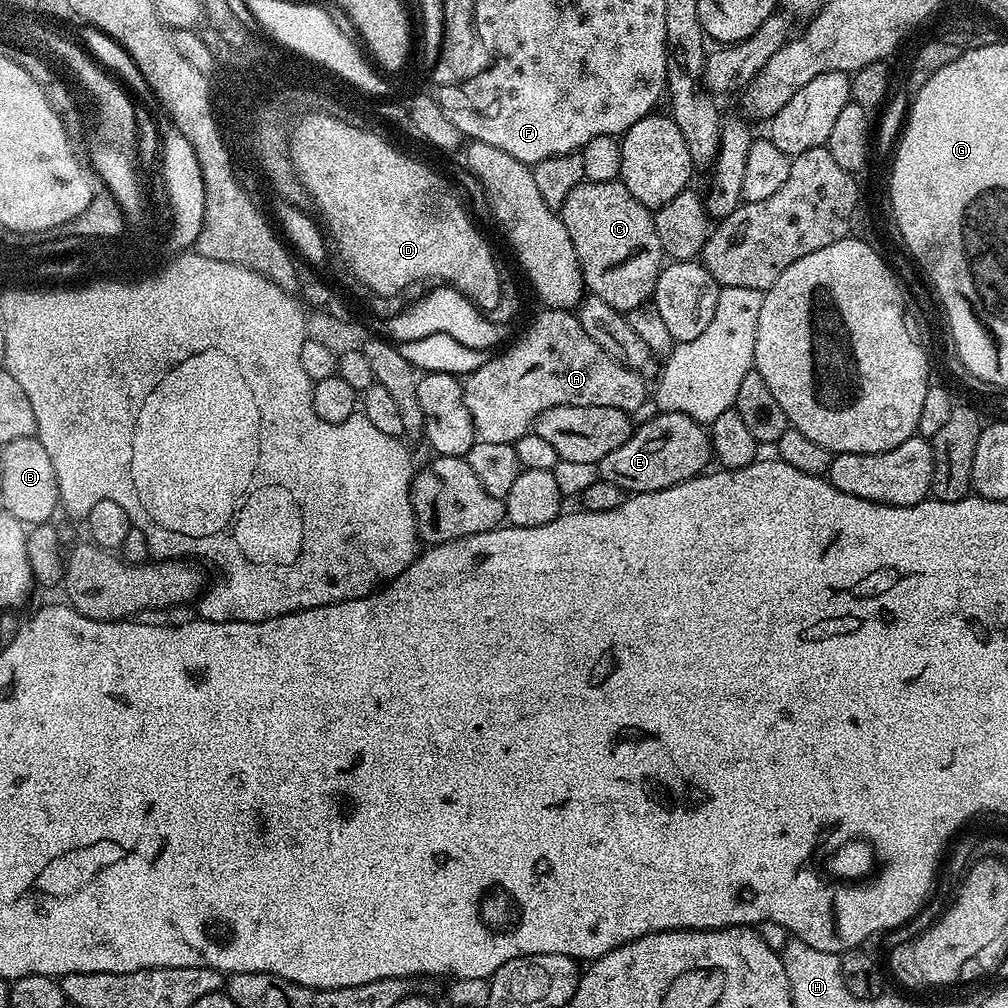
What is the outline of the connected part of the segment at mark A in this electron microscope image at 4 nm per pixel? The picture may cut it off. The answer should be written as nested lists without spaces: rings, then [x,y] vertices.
[[[548,308],[547,310],[540,311],[544,312],[537,314],[536,321],[534,321],[512,345],[509,343],[507,347],[500,350],[505,350],[505,352],[497,351],[495,354],[489,355],[485,364],[477,368],[476,372],[471,372],[463,377],[464,401],[466,402],[466,410],[470,410],[470,418],[474,422],[477,440],[515,444],[518,438],[522,438],[527,432],[533,431],[537,418],[539,418],[543,412],[550,410],[554,406],[614,406],[618,410],[632,414],[635,413],[635,408],[643,406],[644,399],[646,399],[647,396],[649,399],[649,381],[645,379],[645,377],[637,374],[634,370],[622,366],[614,358],[610,358],[610,354],[606,354],[606,350],[602,350],[602,346],[598,346],[598,342],[594,342],[594,338],[590,334],[586,334],[586,330],[582,330],[579,315],[573,314],[571,311],[562,308]]]

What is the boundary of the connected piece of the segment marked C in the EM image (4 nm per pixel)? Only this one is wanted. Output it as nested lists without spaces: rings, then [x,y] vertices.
[[[619,180],[610,182],[590,182],[574,186],[566,197],[566,202],[558,210],[560,221],[570,234],[570,242],[574,242],[574,250],[578,254],[580,269],[584,275],[585,289],[591,295],[610,302],[614,310],[629,314],[636,308],[647,305],[652,299],[652,291],[666,257],[662,250],[662,242],[658,242],[658,230],[653,213]]]

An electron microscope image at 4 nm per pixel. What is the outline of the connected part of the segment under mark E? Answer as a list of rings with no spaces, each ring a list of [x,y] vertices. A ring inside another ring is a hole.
[[[660,412],[655,415],[641,428],[639,425],[632,431],[630,438],[626,438],[618,450],[610,450],[610,454],[600,460],[599,479],[622,486],[628,494],[653,492],[666,490],[701,475],[713,463],[712,437],[705,425],[681,412]]]

